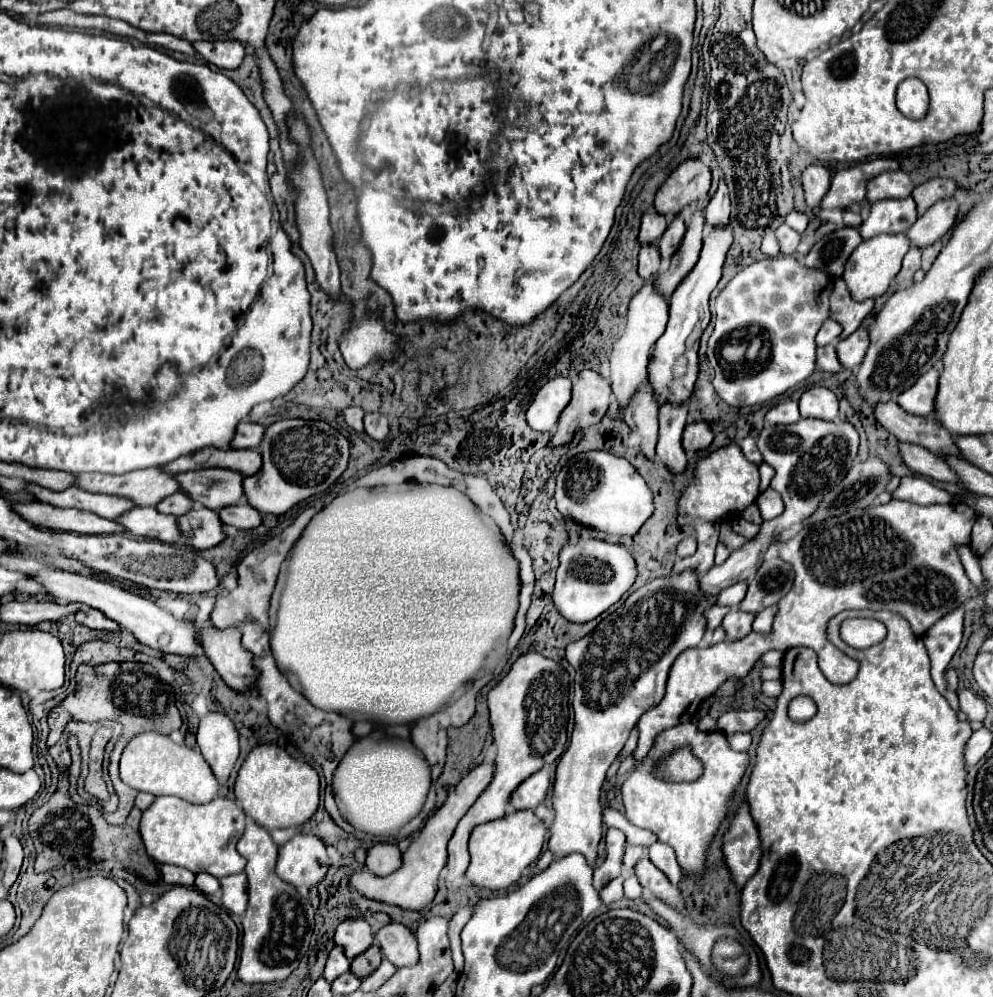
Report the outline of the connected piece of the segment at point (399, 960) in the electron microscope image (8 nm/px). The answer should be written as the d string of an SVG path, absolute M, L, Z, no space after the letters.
M387 924L377 934L383 956L397 968L413 966L419 960L417 940L413 932L403 924Z

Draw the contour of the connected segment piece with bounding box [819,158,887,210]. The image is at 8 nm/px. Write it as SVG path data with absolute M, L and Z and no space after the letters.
M873 158L873 160L859 162L857 166L837 172L819 208L847 210L849 206L859 204L861 200L865 200L867 180L879 176L885 170L887 170L887 158Z

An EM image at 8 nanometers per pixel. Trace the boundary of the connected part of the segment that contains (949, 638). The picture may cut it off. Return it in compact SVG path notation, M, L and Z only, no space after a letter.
M957 608L955 612L947 614L943 620L939 620L935 626L931 626L931 630L927 630L927 634L923 636L925 648L927 648L929 658L931 658L931 678L937 686L937 690L949 700L949 704L957 712L959 720L967 720L967 716L965 716L965 712L959 710L957 694L947 690L945 668L949 666L949 660L953 658L953 654L957 652L957 648L961 644L963 612L965 612L963 608Z

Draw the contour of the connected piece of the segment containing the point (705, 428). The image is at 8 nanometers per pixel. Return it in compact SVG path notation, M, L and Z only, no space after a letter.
M693 422L693 424L685 426L683 450L687 450L687 452L707 450L711 442L713 442L713 432L707 422Z

